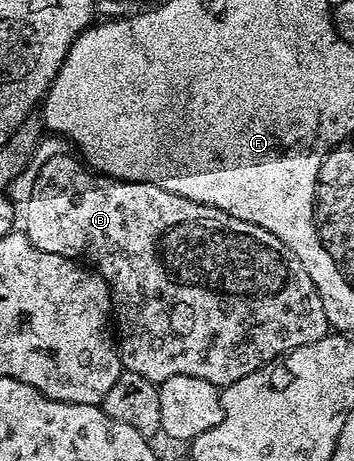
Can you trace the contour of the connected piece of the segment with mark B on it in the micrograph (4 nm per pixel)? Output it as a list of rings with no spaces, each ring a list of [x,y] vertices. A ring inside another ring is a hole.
[[[75,155],[52,156],[36,172],[36,181],[32,184],[32,193],[28,196],[28,209],[23,209],[23,231],[38,246],[38,250],[50,254],[77,254],[81,252],[83,259],[108,284],[112,295],[112,315],[114,317],[114,332],[118,337],[120,363],[123,371],[142,374],[150,382],[159,386],[166,378],[189,376],[202,378],[217,386],[227,386],[238,382],[238,378],[246,378],[246,374],[254,374],[262,365],[269,364],[279,356],[285,356],[298,346],[306,346],[310,342],[318,342],[323,336],[329,335],[330,325],[326,318],[326,310],[322,310],[322,298],[310,282],[310,274],[306,274],[306,266],[294,258],[294,254],[270,230],[258,226],[254,222],[242,222],[242,218],[234,218],[214,206],[206,206],[194,202],[190,198],[182,198],[182,194],[170,194],[170,190],[162,190],[162,186],[154,186],[146,182],[133,180],[116,180],[113,176],[105,176],[92,171]]]

